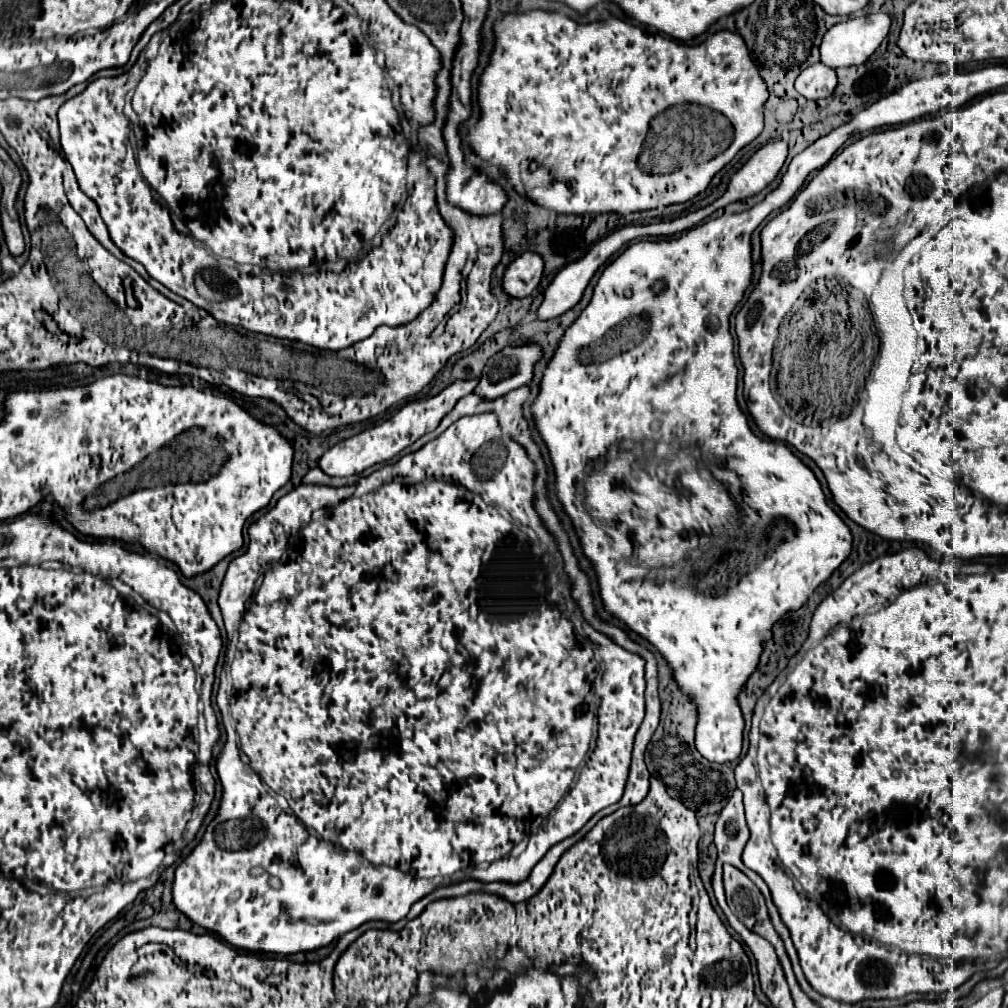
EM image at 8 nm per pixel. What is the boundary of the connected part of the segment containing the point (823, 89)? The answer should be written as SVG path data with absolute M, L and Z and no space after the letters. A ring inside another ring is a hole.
M823 62L813 64L805 72L799 74L795 80L795 88L799 94L803 94L807 100L819 100L833 94L837 86L837 74L833 68L825 66Z

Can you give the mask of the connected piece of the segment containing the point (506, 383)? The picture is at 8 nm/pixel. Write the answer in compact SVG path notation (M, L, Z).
M539 344L503 348L489 358L475 392L481 392L485 398L505 396L507 392L533 380L535 366L541 358L543 348Z

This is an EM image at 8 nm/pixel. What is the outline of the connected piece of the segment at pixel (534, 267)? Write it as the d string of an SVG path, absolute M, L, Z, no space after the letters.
M523 252L517 260L513 260L503 278L503 290L513 298L531 296L545 270L545 260L537 252Z

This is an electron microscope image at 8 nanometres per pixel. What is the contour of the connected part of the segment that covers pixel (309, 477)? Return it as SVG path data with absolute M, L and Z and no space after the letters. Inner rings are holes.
M311 468L305 476L303 476L303 482L307 484L327 484L327 486L343 486L345 484L345 478L331 478L329 474L325 474L321 468Z

